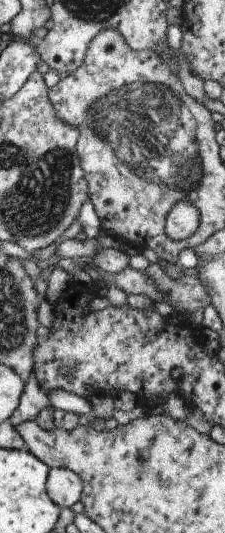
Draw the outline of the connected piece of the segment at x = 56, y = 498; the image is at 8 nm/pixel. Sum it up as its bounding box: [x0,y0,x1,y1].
[45,468,82,509]

